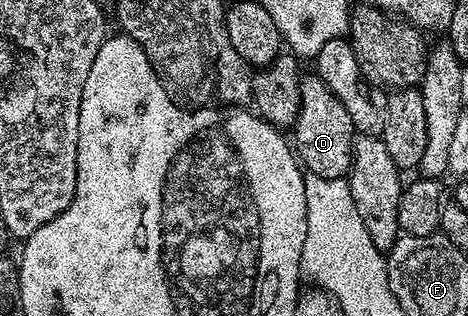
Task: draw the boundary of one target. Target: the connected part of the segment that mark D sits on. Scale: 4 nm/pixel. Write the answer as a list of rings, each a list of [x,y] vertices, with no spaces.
[[[308,75],[301,85],[301,106],[293,125],[293,151],[302,167],[307,172],[321,178],[338,180],[351,171],[351,152],[355,149],[356,130],[353,118],[341,106],[341,98],[325,86],[318,75]]]

